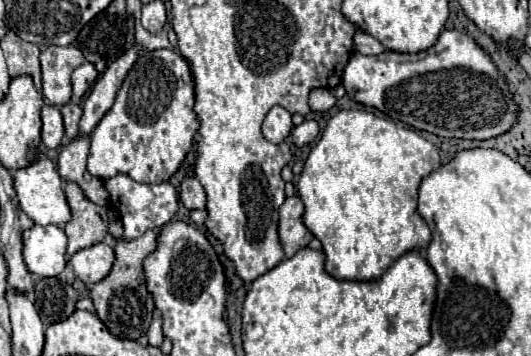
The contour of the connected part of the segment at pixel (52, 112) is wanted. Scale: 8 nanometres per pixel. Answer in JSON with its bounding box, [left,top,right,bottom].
[41,106,65,148]

